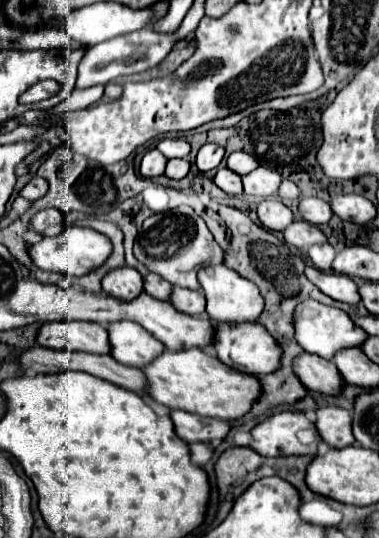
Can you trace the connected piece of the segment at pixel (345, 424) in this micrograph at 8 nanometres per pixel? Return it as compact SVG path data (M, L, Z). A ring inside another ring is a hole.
M325 406L315 412L315 426L323 438L333 448L343 448L355 444L351 434L351 412L339 406Z

